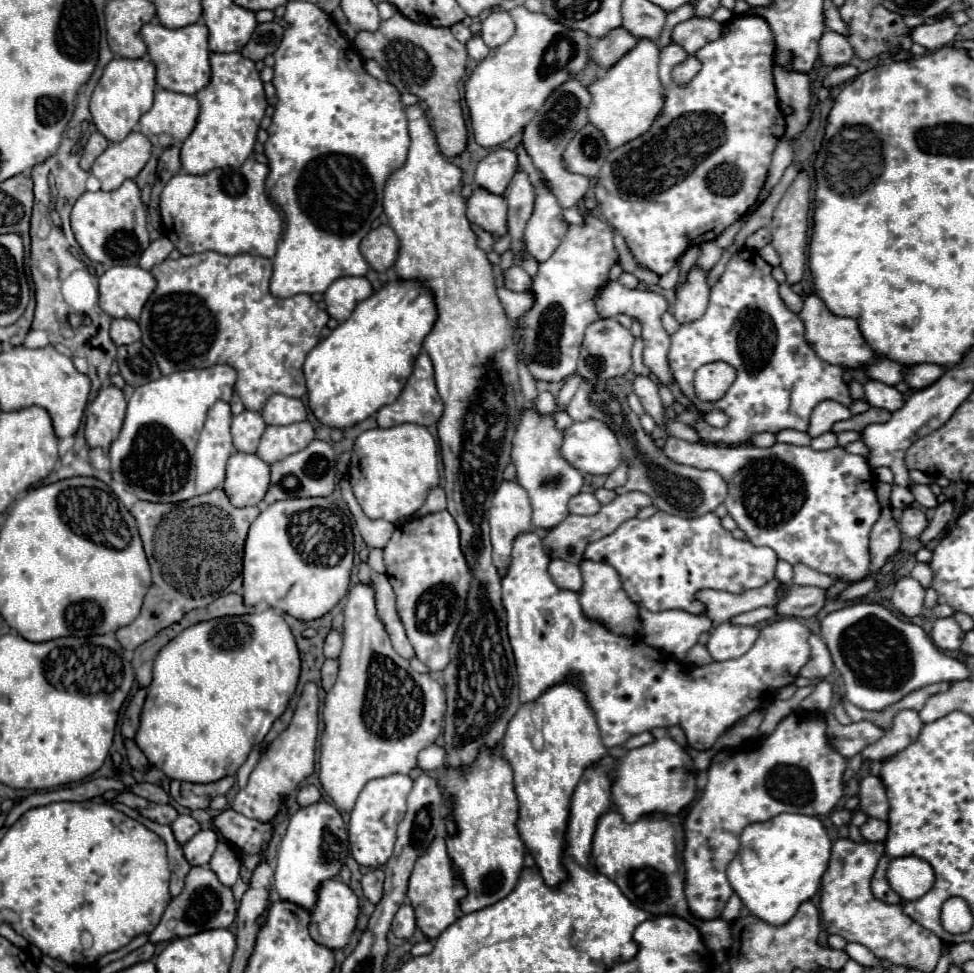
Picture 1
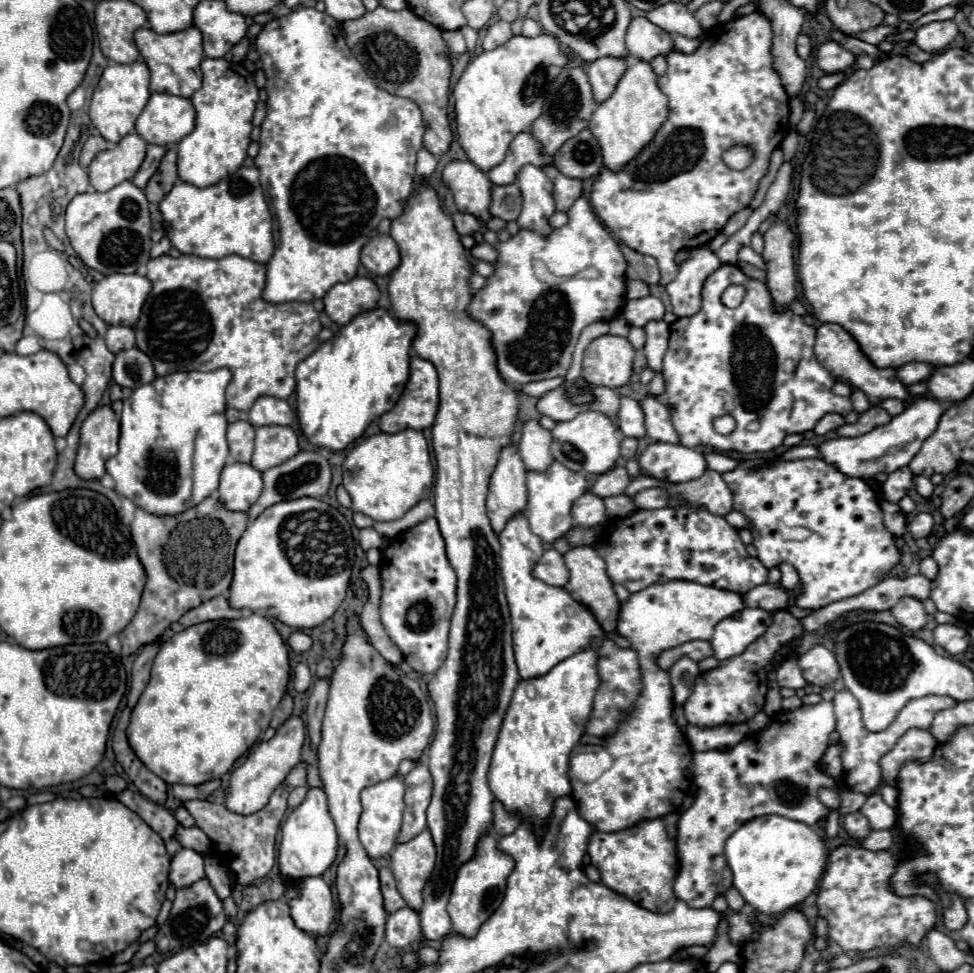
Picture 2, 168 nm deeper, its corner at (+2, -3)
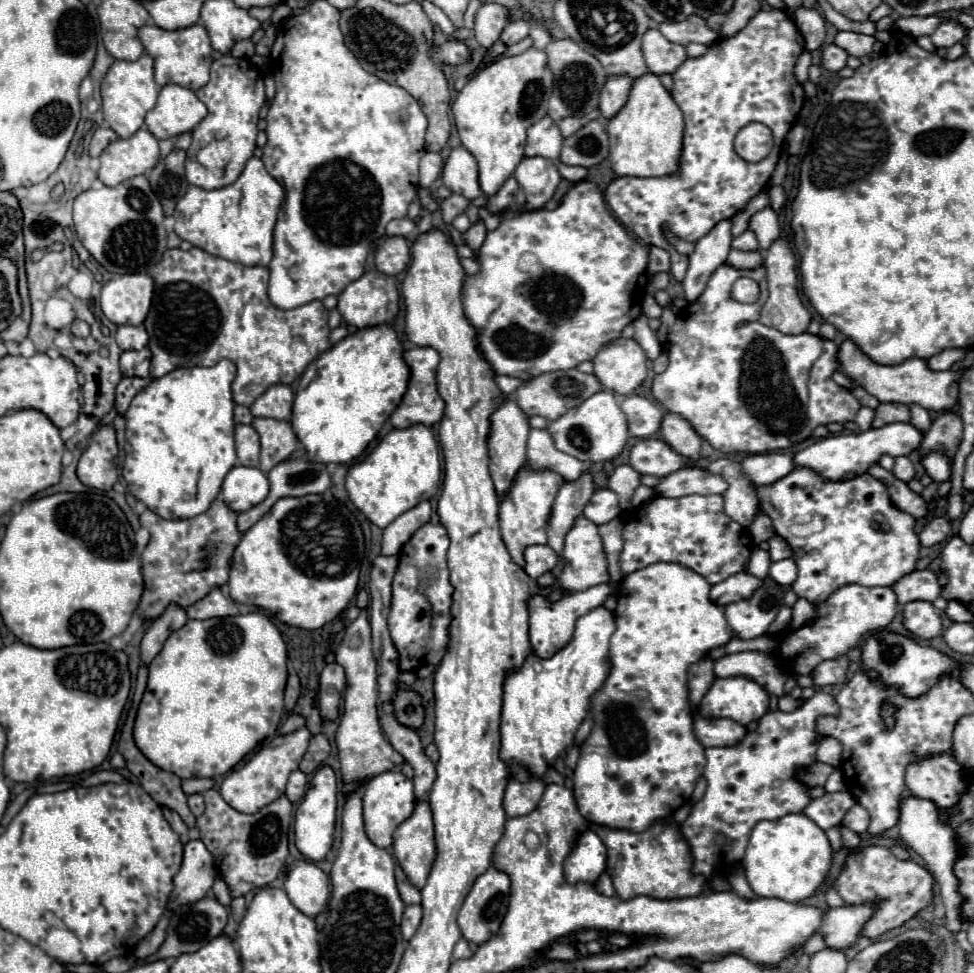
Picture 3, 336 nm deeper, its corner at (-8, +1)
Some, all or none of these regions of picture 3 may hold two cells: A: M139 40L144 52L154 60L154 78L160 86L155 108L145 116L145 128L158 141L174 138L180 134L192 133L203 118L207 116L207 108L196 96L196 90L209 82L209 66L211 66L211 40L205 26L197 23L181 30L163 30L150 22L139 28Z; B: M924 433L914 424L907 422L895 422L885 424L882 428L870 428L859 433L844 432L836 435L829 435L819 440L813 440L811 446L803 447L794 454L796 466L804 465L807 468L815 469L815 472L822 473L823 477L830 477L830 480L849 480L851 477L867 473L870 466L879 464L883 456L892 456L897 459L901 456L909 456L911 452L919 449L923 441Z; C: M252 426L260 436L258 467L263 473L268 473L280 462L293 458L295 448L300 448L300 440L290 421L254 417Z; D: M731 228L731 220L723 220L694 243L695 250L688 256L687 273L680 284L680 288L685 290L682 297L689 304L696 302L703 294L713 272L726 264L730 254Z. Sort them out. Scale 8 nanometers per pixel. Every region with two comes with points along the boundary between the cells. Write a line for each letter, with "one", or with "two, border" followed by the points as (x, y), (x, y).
A: two, border (160, 87), (167, 83), (176, 83), (195, 91)
B: one
C: one
D: one

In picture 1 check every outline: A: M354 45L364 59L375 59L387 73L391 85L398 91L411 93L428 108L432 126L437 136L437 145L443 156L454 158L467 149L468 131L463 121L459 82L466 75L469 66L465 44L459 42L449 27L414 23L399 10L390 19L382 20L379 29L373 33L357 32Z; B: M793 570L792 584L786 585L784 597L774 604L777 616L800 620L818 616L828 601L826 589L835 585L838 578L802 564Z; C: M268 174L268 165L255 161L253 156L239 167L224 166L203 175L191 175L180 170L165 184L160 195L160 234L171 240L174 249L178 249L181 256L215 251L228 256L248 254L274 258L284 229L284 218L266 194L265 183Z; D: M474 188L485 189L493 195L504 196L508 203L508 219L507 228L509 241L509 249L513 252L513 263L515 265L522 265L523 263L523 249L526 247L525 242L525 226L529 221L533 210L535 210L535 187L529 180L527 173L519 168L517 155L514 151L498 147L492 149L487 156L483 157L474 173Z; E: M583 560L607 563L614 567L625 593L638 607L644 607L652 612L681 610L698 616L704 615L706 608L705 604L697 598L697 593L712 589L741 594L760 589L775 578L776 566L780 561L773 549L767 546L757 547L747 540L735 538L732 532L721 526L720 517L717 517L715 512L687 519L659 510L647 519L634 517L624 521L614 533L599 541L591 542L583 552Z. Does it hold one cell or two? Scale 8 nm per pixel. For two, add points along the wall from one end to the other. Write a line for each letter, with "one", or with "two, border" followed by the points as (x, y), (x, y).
A: one
B: two, border (792, 584), (813, 585), (825, 589)
C: one
D: two, border (519, 168), (507, 183), (504, 195)
E: one

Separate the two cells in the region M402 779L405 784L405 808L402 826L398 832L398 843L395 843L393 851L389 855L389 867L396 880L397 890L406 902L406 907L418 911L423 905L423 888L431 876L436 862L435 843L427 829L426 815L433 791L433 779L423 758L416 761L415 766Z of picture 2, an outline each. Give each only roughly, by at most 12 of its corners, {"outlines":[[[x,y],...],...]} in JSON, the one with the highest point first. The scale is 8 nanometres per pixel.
{"outlines":[[[423,758],[402,779],[405,808],[398,843],[427,829],[433,791]],[[428,829],[395,843],[391,873],[406,907],[418,911],[436,862]]]}

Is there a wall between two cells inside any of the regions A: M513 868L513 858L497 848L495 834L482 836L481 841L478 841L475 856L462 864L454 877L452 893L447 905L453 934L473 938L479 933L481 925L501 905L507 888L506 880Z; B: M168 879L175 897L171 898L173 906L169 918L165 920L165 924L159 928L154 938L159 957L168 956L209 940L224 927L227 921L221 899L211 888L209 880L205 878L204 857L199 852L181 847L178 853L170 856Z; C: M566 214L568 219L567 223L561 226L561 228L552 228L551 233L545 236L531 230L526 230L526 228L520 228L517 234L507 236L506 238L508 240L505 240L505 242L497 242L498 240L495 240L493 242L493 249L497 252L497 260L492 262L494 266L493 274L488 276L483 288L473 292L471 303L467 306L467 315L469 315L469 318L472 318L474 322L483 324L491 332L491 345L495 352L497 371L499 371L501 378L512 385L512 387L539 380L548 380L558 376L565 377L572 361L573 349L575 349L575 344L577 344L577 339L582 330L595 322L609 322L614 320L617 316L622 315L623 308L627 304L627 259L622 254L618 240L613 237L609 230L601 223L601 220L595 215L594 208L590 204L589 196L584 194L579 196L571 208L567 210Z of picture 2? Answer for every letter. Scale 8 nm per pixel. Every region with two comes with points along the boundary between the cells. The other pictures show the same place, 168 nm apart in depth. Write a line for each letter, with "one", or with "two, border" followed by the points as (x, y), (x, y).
A: one
B: two, border (204, 877), (189, 885), (174, 890)
C: one

